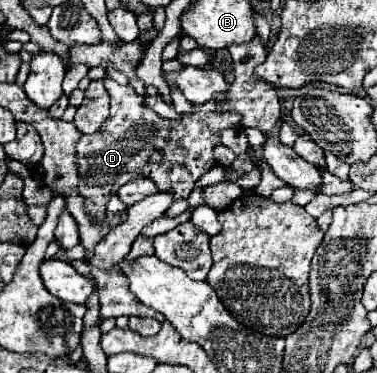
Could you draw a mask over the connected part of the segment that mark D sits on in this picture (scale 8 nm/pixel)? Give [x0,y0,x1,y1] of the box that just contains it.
[77,78,239,222]

